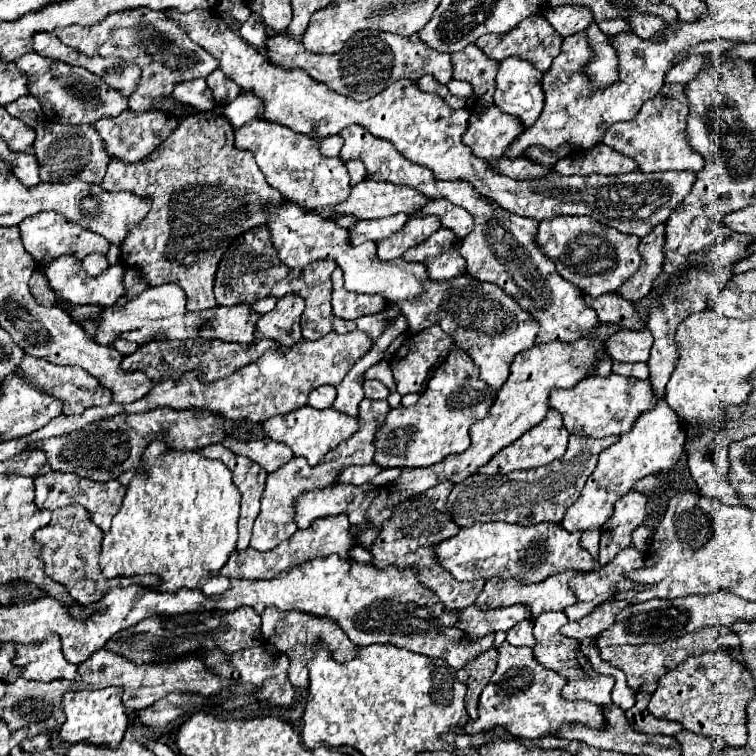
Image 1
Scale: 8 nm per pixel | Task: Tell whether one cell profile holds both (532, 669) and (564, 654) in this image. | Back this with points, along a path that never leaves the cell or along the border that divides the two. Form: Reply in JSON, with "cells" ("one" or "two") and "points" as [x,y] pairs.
{"cells":"two","points":[[533,648],[534,656],[542,666],[558,672],[558,674],[568,679],[568,685],[563,689],[563,697],[571,701],[583,700],[592,702]]}

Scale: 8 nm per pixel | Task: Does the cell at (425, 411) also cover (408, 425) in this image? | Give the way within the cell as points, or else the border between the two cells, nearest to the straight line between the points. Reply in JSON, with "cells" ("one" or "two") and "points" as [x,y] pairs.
{"cells":"one","points":[[411,412]]}

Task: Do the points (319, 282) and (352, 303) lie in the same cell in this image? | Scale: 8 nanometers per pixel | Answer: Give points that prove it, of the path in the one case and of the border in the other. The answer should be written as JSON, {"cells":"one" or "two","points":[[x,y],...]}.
{"cells":"two","points":[[337,267],[332,272],[331,275],[333,284],[333,290],[331,295],[332,310],[334,316],[338,316],[338,318],[355,321]]}

